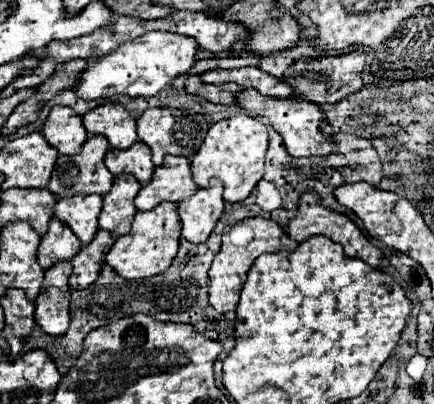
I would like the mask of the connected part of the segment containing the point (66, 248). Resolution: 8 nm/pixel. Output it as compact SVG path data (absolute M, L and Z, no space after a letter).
M54 217L50 221L48 233L42 237L42 243L38 247L38 263L44 269L50 269L60 261L70 261L80 249L82 243L74 237L72 229Z

